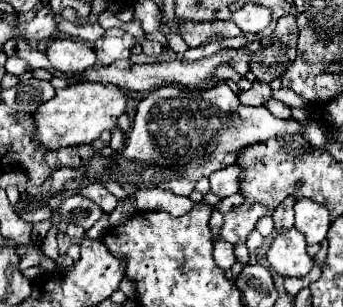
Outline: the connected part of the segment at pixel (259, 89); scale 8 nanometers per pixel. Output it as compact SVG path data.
M255 79L253 87L249 91L239 93L239 97L247 105L265 105L269 99L273 99L273 93L271 93L271 85L269 83L265 83L261 79Z

